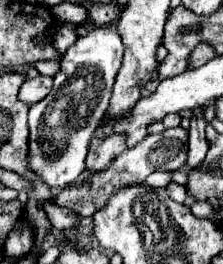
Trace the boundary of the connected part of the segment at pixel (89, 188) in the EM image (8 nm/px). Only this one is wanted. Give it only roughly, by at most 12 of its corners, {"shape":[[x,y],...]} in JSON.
{"shape":[[181,126],[149,134],[109,168],[53,194],[51,202],[93,216],[109,194],[149,174],[181,170]]}

